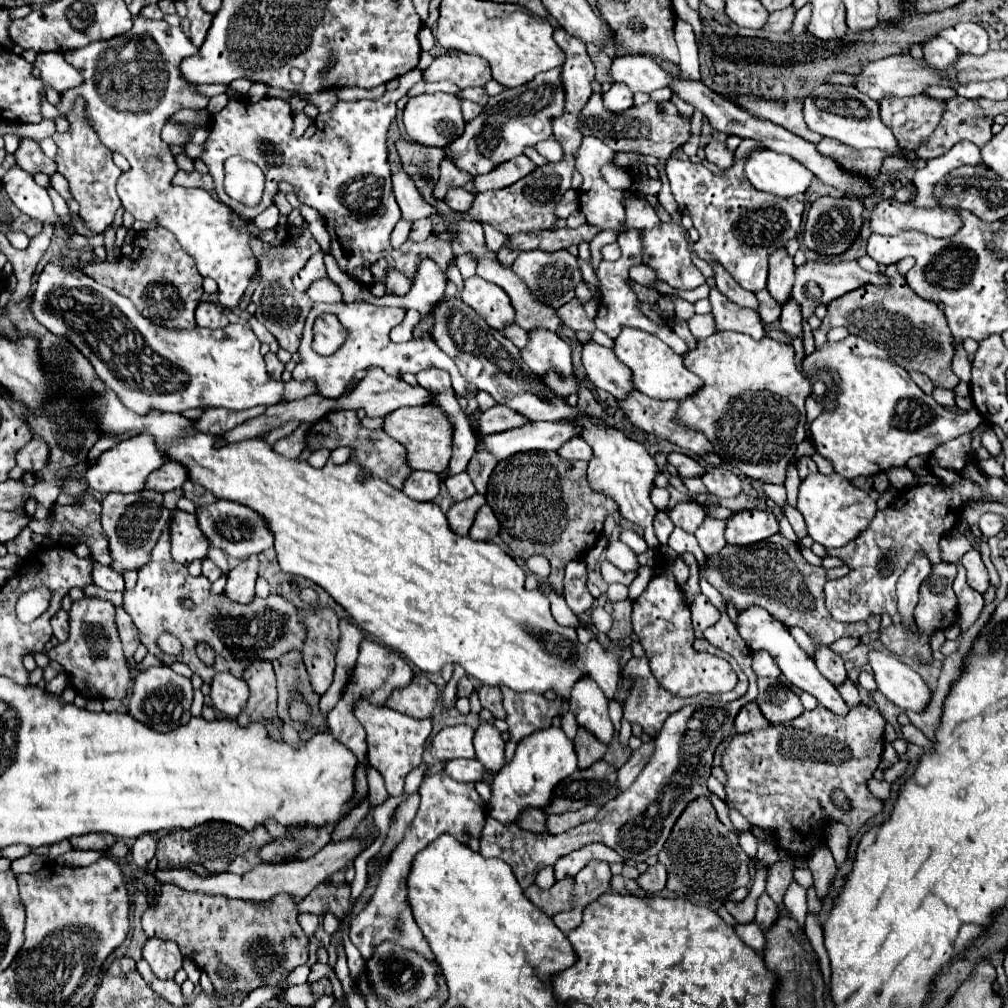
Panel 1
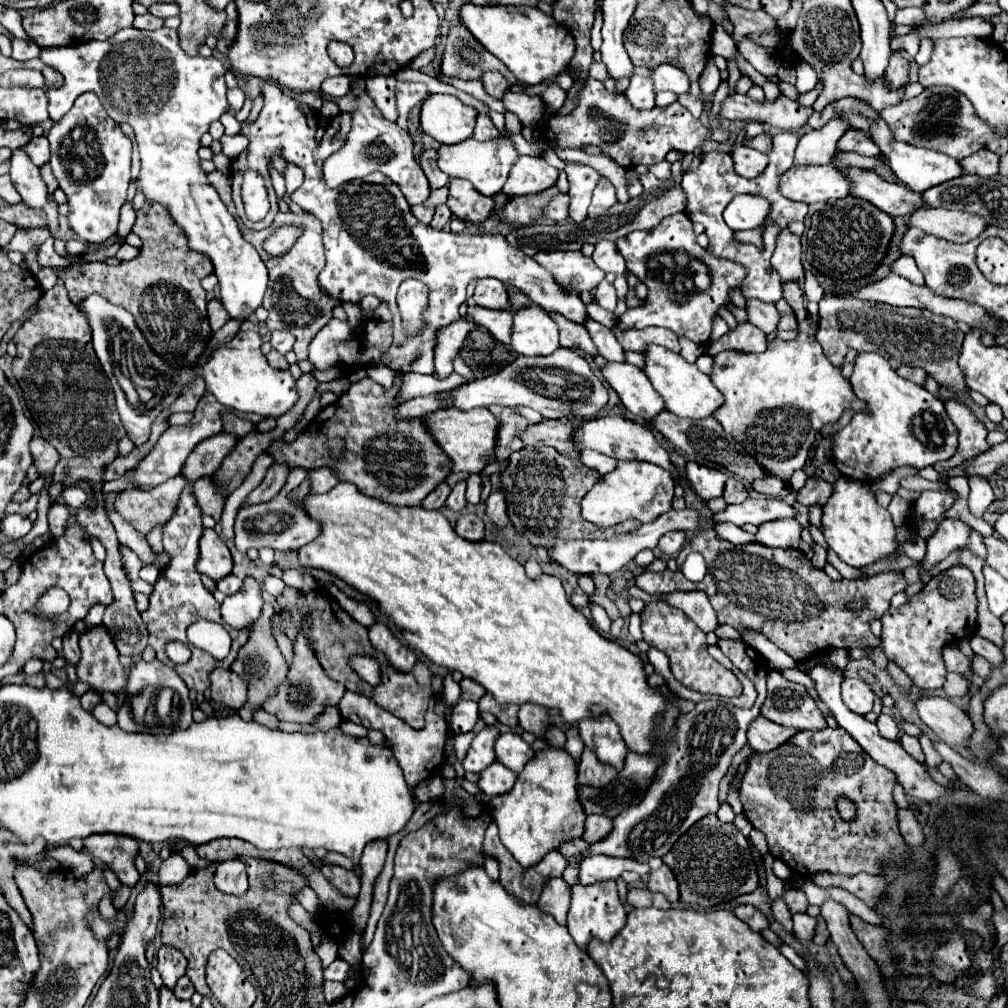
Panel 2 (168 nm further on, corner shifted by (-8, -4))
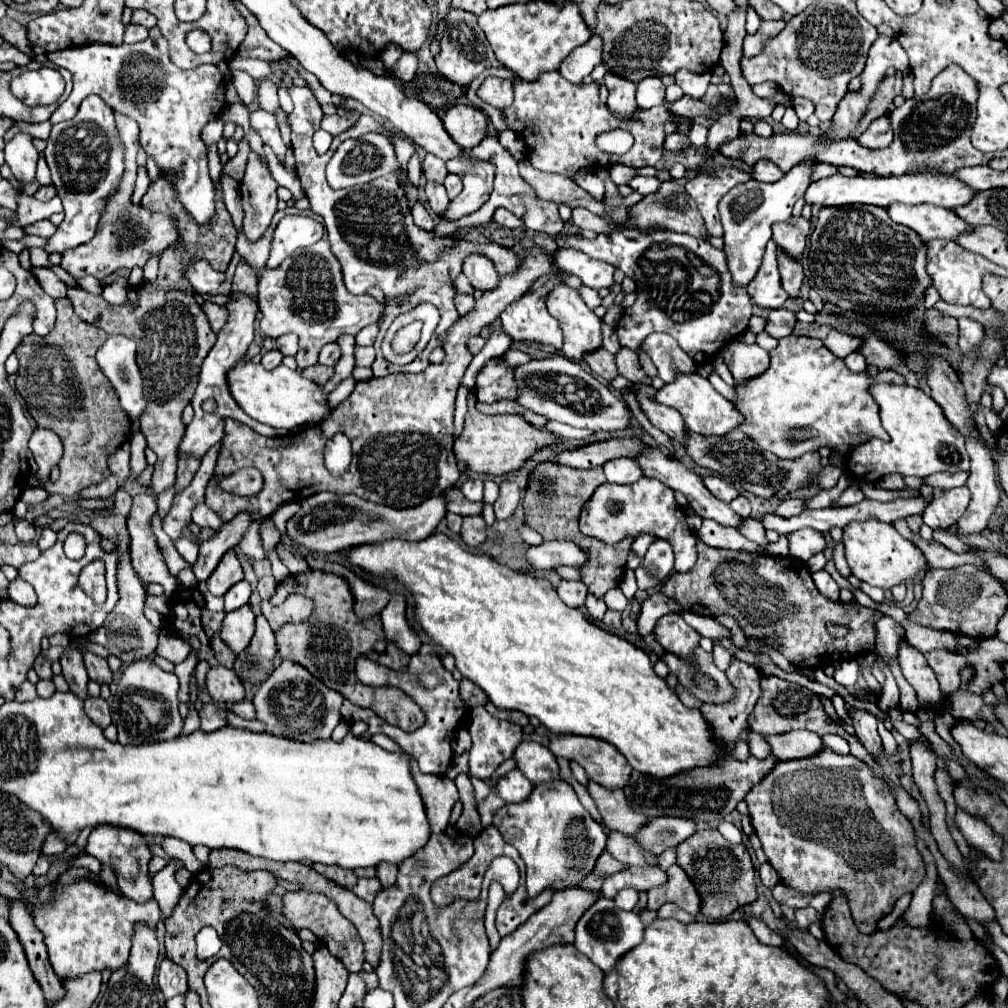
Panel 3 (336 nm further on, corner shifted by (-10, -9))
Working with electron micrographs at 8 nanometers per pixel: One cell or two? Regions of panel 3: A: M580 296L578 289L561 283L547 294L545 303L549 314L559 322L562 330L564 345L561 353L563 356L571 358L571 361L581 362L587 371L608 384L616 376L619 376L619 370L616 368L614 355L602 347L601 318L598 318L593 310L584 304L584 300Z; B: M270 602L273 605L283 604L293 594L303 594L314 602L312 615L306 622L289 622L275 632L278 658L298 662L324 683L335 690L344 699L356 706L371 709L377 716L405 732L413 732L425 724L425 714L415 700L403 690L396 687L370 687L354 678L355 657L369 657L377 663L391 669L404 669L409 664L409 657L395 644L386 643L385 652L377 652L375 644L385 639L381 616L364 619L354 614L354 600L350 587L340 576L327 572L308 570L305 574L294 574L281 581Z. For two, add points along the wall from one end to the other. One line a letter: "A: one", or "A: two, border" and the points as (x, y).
A: two, border (601, 347), (588, 352), (580, 361)
B: one

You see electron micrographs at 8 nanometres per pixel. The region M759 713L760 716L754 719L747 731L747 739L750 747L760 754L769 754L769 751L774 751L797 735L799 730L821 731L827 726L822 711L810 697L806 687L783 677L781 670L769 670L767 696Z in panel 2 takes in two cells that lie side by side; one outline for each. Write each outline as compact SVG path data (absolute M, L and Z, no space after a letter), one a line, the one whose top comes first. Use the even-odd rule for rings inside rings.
M769 670L767 696L759 709L766 720L783 727L821 731L827 723L806 687L783 677L781 670Z
M760 715L750 725L747 739L748 744L755 752L769 754L769 751L774 751L777 747L782 746L797 733L799 733L799 729L777 725Z

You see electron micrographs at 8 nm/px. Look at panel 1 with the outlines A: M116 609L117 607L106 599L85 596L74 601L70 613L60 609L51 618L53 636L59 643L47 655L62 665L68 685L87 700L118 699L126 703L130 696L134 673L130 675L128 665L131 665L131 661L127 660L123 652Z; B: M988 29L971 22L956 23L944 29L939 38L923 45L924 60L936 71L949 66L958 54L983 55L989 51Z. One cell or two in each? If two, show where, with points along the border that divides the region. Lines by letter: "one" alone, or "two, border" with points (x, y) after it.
A: two, border (69, 613), (68, 635), (65, 640), (59, 642)
B: two, border (939, 38), (945, 38), (961, 52)

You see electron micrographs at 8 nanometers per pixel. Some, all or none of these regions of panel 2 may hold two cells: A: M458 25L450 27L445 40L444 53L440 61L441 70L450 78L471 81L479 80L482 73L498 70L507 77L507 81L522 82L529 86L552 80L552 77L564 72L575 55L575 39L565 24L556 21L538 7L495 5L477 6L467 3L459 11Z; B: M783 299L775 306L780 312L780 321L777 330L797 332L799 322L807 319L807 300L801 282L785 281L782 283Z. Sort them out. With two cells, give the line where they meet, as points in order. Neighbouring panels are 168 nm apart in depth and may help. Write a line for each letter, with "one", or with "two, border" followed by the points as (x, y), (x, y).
A: two, border (460, 23), (513, 74), (517, 81)
B: two, border (783, 297), (793, 310), (798, 322)

